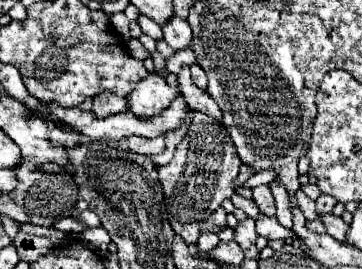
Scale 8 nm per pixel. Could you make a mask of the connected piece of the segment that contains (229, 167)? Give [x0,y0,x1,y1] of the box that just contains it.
[158,112,240,244]

